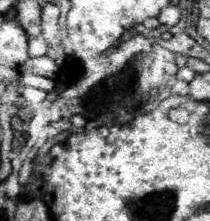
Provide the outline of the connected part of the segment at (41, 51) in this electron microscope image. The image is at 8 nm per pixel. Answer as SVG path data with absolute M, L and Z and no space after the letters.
M30 37L30 57L40 57L46 55L48 43L44 41L44 37Z

